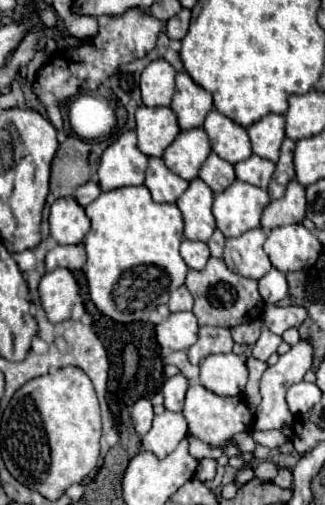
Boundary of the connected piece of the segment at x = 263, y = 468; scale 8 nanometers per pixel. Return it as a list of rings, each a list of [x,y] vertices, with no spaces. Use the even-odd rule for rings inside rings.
[[[261,461],[255,469],[255,477],[259,477],[259,479],[271,481],[275,475],[277,475],[277,463],[273,463],[273,461]]]

